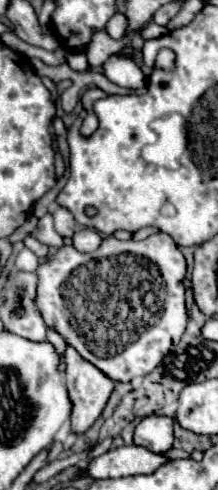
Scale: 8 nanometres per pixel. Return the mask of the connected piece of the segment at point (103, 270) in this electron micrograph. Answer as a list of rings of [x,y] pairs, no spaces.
[[[166,233],[142,241],[118,241],[116,237],[108,237],[92,253],[80,253],[72,245],[64,245],[38,267],[38,277],[36,305],[46,325],[54,327],[68,345],[114,381],[126,383],[134,377],[148,375],[168,353],[174,353],[174,347],[186,331],[186,289],[182,285],[186,277],[186,259]]]

